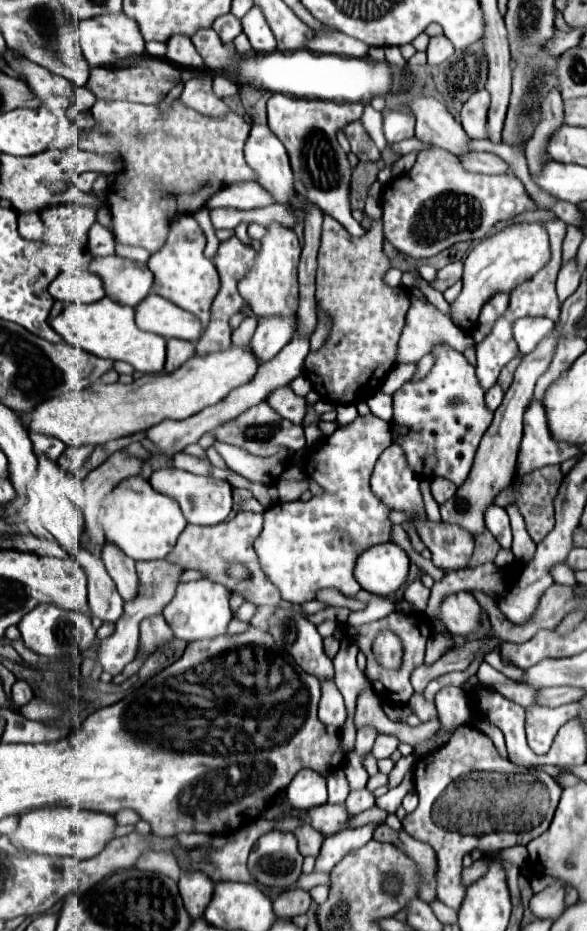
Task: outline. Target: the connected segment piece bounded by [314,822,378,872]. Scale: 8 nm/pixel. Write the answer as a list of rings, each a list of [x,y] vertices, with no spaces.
[[[370,822],[360,828],[350,828],[350,830],[340,830],[338,834],[330,836],[324,840],[322,850],[316,858],[316,872],[330,872],[342,858],[354,848],[364,846],[366,842],[372,840],[372,834],[376,830],[378,822]]]

